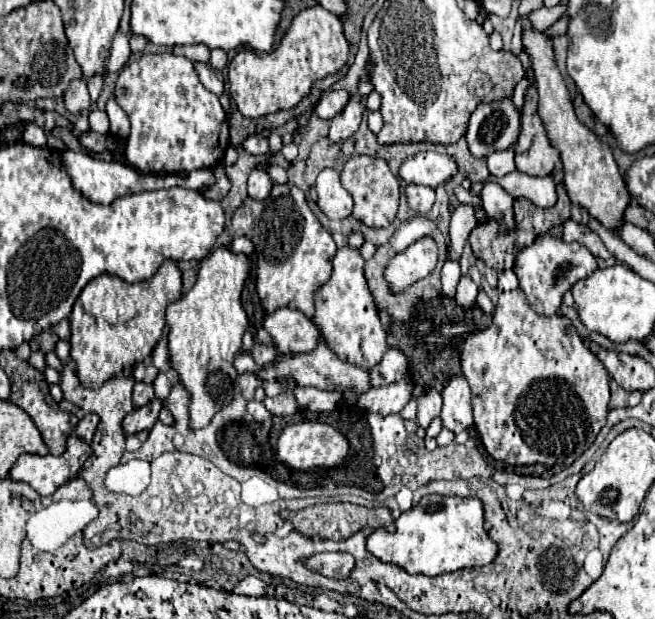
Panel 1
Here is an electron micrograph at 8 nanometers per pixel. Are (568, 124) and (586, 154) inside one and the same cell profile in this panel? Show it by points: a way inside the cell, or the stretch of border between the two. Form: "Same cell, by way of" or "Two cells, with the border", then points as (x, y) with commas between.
Same cell, by way of (573, 142)

